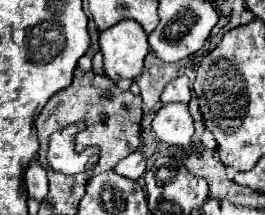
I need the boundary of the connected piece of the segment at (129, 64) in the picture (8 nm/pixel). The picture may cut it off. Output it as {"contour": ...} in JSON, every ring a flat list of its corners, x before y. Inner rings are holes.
{"contour":[[120,20,112,28,100,32,98,44,104,56,106,76,112,80,134,80,144,66,148,50,148,34,136,20]]}

